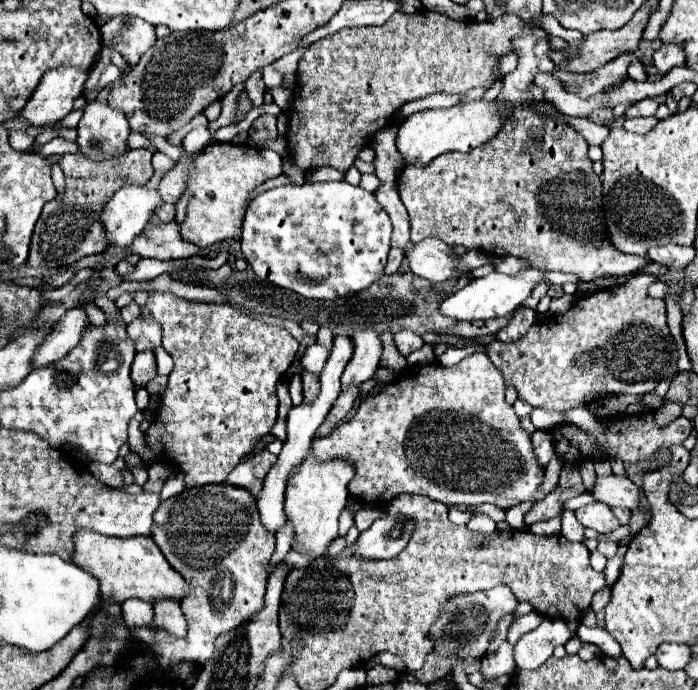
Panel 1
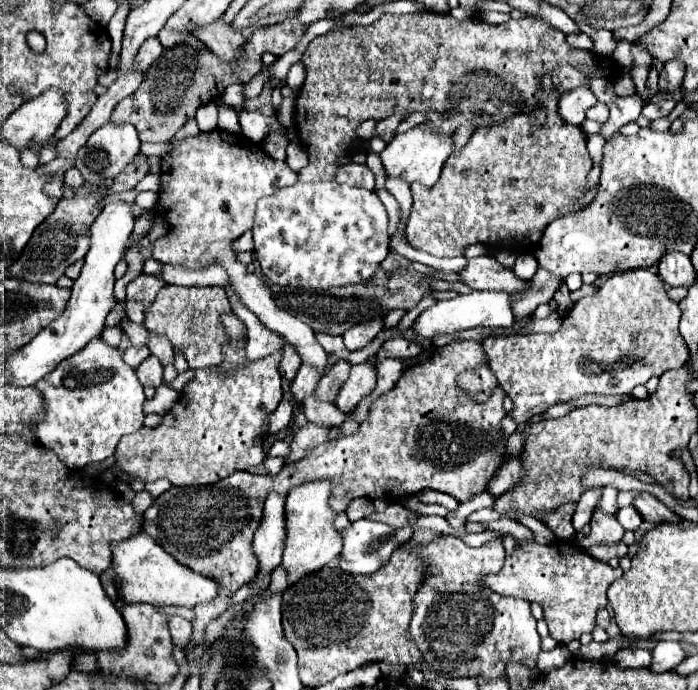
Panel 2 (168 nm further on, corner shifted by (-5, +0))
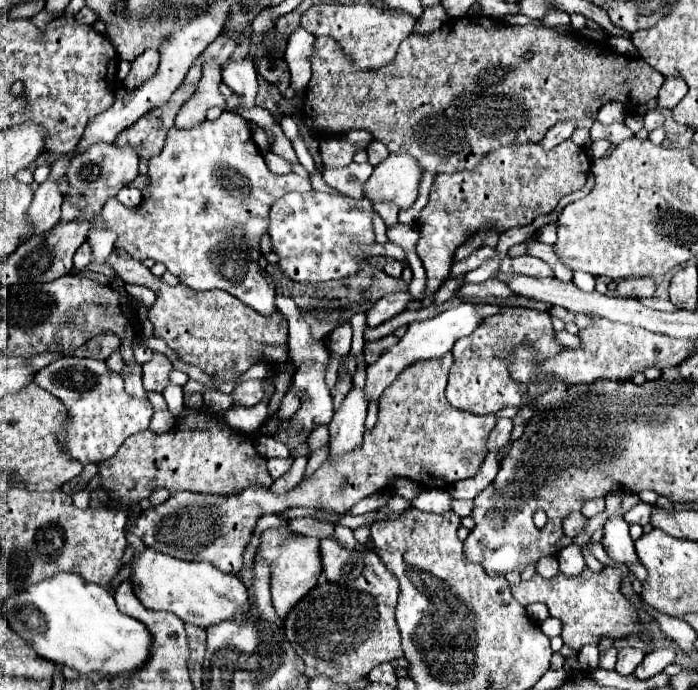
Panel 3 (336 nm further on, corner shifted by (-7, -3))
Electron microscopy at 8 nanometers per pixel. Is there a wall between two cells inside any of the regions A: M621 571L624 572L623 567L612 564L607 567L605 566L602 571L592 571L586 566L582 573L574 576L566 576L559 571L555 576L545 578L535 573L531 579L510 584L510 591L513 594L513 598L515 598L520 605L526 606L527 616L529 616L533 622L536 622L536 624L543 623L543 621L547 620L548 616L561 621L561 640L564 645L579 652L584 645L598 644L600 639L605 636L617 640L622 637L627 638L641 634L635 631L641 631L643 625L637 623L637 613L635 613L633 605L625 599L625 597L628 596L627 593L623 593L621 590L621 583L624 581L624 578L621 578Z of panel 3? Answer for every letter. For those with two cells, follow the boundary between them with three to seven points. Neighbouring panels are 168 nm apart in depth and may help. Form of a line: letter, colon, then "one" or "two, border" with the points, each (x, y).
A: two, border (526, 606), (529, 603), (541, 603), (546, 607), (549, 615)

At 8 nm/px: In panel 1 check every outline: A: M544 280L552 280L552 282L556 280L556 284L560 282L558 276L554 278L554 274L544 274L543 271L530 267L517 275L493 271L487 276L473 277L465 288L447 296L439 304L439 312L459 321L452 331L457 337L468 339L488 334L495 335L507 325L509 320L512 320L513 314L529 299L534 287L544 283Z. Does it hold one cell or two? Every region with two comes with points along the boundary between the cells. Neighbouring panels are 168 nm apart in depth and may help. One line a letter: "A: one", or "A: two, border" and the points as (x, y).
A: two, border (512, 314), (501, 315), (498, 318), (459, 321)

